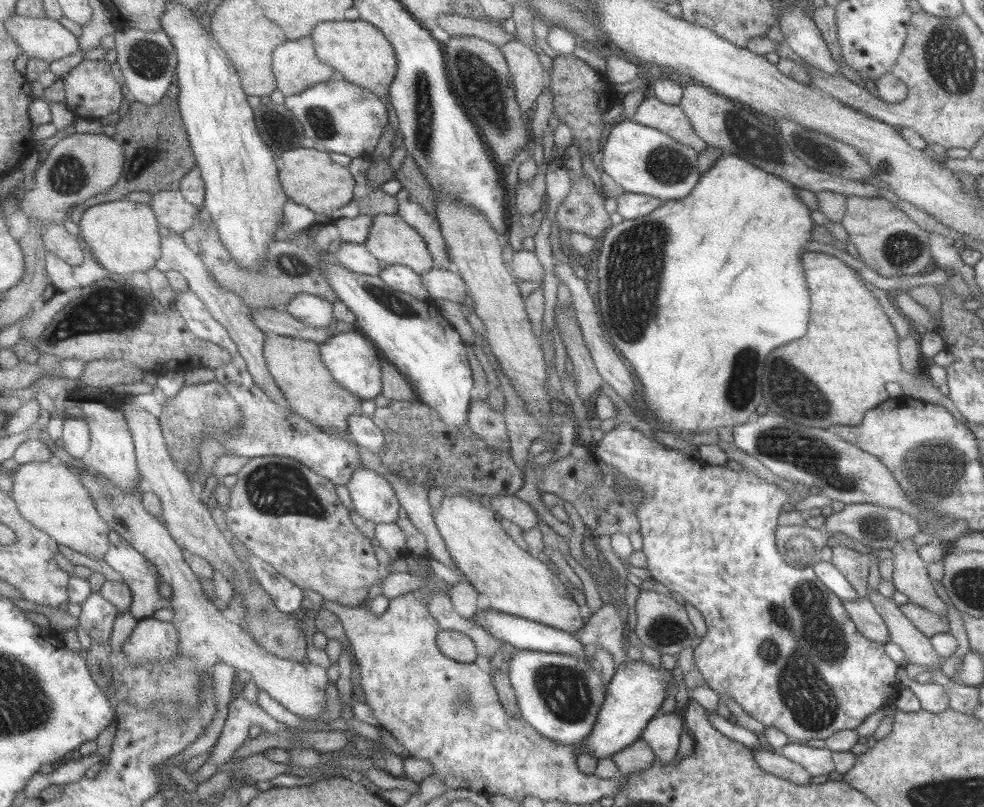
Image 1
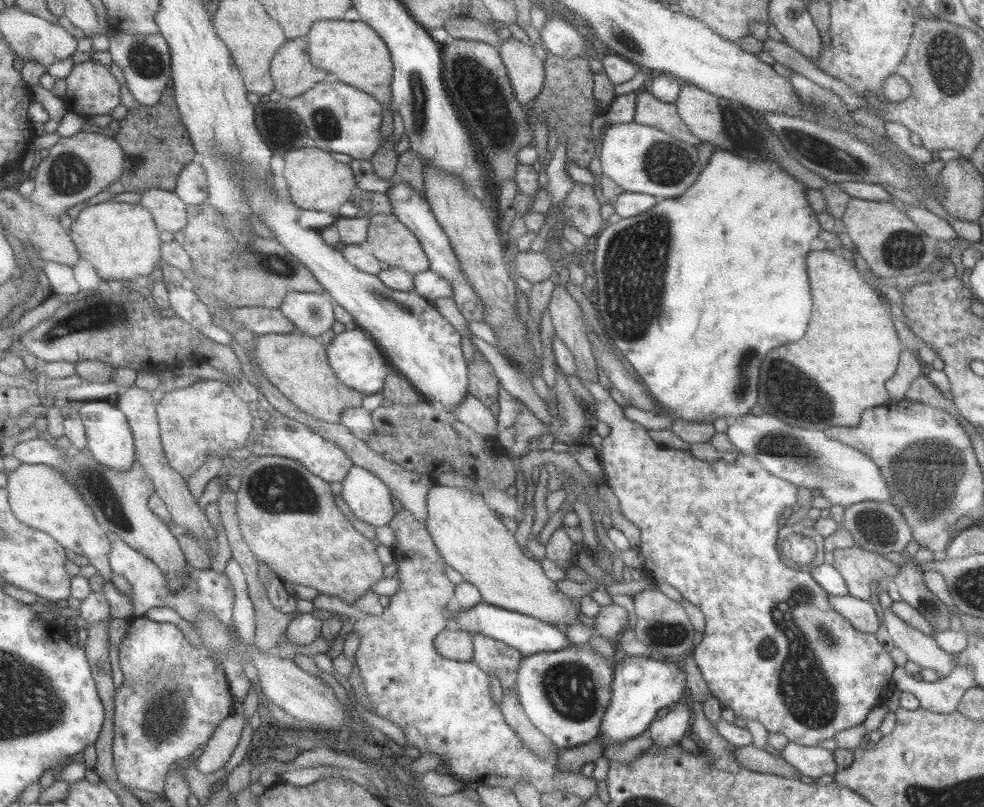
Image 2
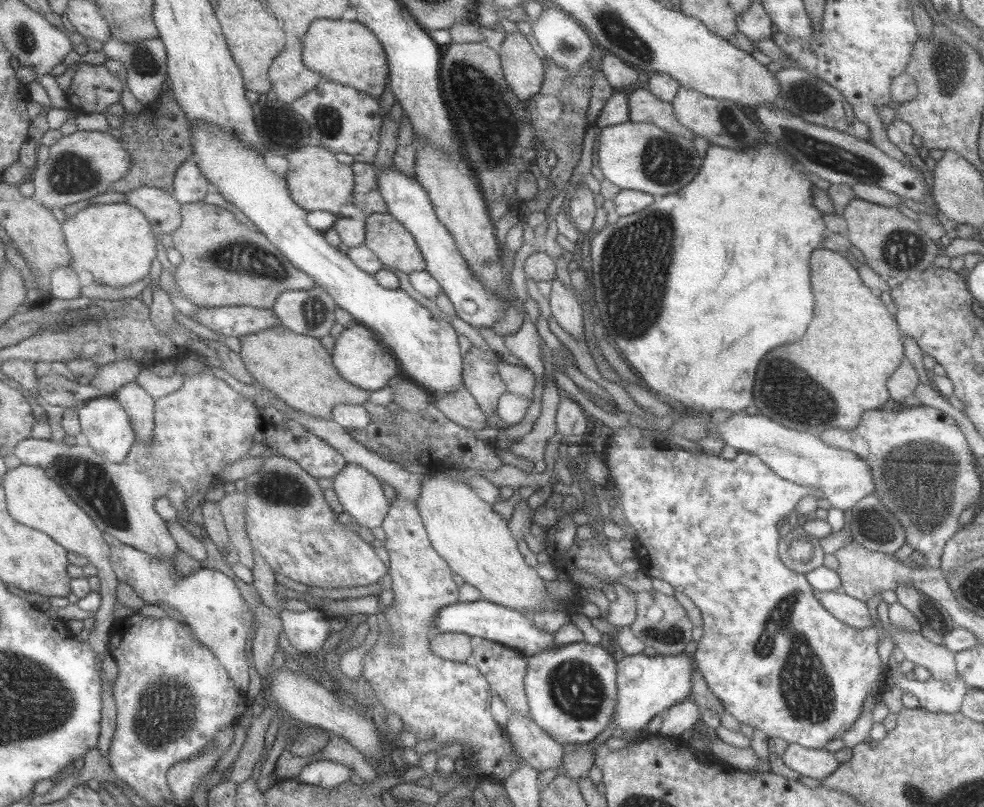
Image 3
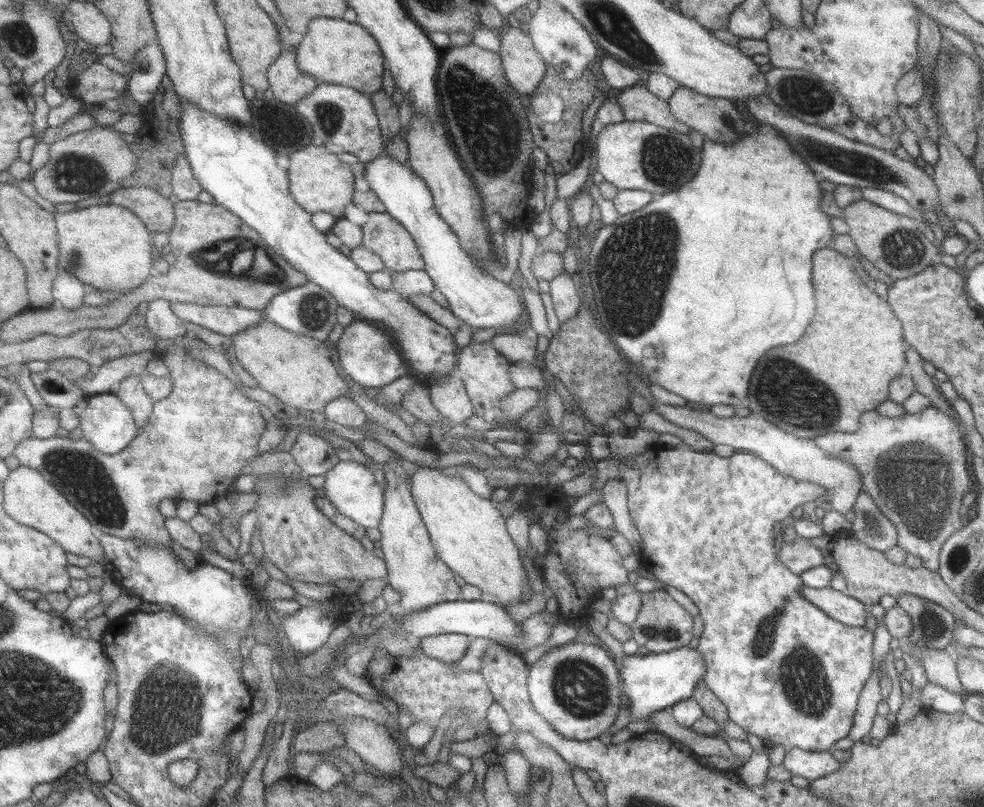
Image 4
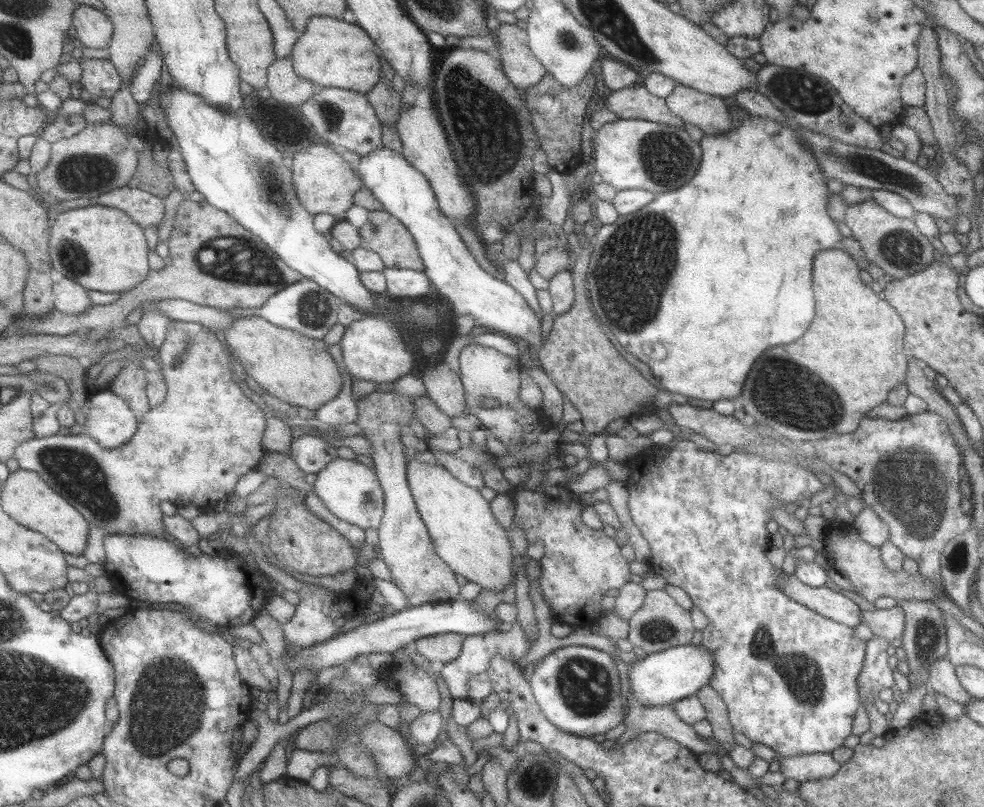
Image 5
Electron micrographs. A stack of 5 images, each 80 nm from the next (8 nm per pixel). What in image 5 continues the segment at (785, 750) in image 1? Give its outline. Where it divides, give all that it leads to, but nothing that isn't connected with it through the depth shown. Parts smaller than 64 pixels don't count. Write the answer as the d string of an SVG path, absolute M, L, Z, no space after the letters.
M829 752L780 757L778 761L783 778L798 783L830 777L840 767L840 763L833 760Z

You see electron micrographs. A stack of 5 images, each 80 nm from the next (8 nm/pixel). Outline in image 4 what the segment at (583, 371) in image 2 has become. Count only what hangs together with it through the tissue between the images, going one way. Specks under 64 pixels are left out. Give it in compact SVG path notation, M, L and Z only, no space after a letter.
M564 271L547 283L553 310L559 323L563 324L563 322L571 320L577 314L580 306L580 299L575 291L571 275Z

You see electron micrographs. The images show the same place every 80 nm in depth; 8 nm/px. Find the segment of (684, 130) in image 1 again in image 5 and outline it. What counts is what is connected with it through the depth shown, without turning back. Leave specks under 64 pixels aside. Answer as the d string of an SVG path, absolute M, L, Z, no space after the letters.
M637 83L611 91L604 101L604 108L619 119L642 119L676 127L682 127L684 123L669 112L664 98L649 94Z

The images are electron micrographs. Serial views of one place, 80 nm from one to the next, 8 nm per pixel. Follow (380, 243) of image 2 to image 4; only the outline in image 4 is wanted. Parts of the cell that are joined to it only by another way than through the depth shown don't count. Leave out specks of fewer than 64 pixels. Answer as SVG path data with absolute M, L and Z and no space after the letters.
M370 212L361 229L361 246L377 254L386 270L424 270L414 240L398 219L386 212Z

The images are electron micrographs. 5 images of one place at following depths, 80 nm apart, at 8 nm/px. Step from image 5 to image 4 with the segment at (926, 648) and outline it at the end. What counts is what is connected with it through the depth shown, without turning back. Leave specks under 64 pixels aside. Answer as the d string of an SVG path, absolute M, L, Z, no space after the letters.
M909 594L897 597L896 604L910 618L908 642L933 650L949 649L952 631L957 625L954 616L945 607Z

